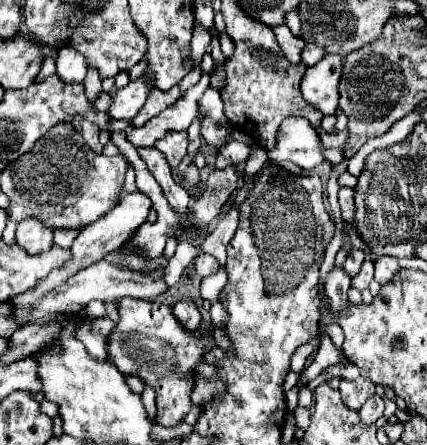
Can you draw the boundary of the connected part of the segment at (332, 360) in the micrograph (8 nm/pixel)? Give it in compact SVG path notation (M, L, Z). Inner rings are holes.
M320 331L320 345L318 345L318 351L316 351L312 363L302 371L300 381L296 383L296 389L298 389L302 383L312 381L312 379L318 377L326 367L336 365L338 361L340 361L340 349L336 349L334 343L330 341L330 337L328 337L324 331Z

